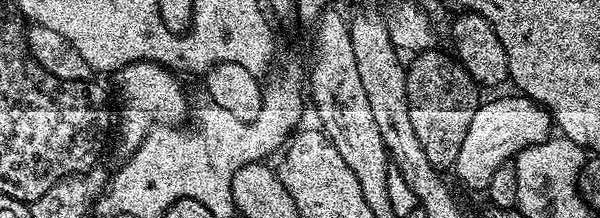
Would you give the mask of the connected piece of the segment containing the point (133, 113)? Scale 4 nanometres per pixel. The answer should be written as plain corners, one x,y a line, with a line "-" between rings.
139,60
128,64
115,73
116,88
120,91
120,100
124,105
118,112
118,128
120,124
120,144
125,153
131,154
143,142
143,138
157,122
179,125
184,115
189,115
188,100
184,97
184,88
176,81
177,73
162,64
154,64
150,60

